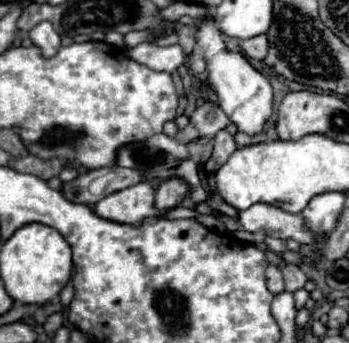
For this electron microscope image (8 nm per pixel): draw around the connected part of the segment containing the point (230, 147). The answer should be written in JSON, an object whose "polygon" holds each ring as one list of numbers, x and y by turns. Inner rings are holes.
{"polygon":[[219,130,215,136,215,148,211,158,205,162,205,170,213,172,217,164,225,164,225,160,237,150,237,144,233,140,233,134,229,134,227,130]]}

